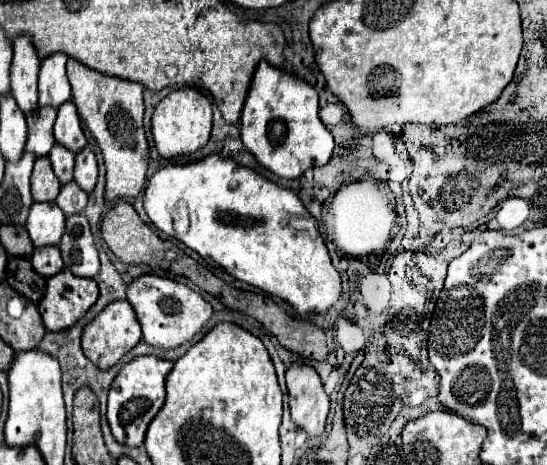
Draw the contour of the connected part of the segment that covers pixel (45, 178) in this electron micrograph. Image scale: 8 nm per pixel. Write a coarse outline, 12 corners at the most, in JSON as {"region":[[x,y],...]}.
{"region":[[47,157],[35,159],[31,195],[55,201],[59,181]]}

